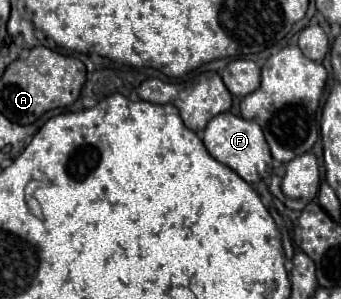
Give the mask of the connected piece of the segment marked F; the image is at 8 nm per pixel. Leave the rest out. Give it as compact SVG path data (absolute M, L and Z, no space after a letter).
M231 112L219 114L219 116L211 118L211 122L207 124L207 128L203 132L203 144L209 150L209 154L215 156L215 160L229 166L233 172L237 172L249 184L255 184L261 178L271 174L273 158L271 158L269 146L265 142L265 136L261 132L259 124L255 124L251 120L245 120Z

